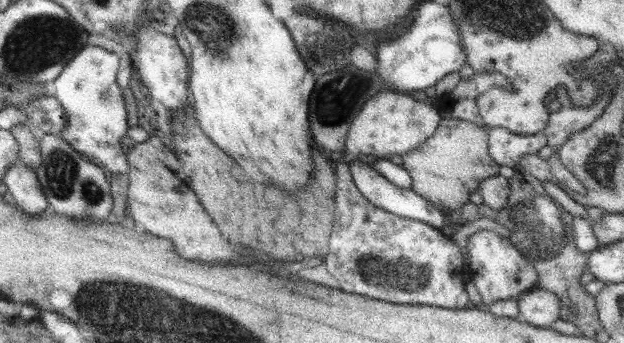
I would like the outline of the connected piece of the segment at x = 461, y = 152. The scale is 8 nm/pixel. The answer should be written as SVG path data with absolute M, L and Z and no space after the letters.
M454 118L440 119L434 134L413 151L402 154L401 159L401 166L410 176L410 188L439 210L457 210L470 202L470 193L483 179L499 174L499 165L487 153L486 130Z

